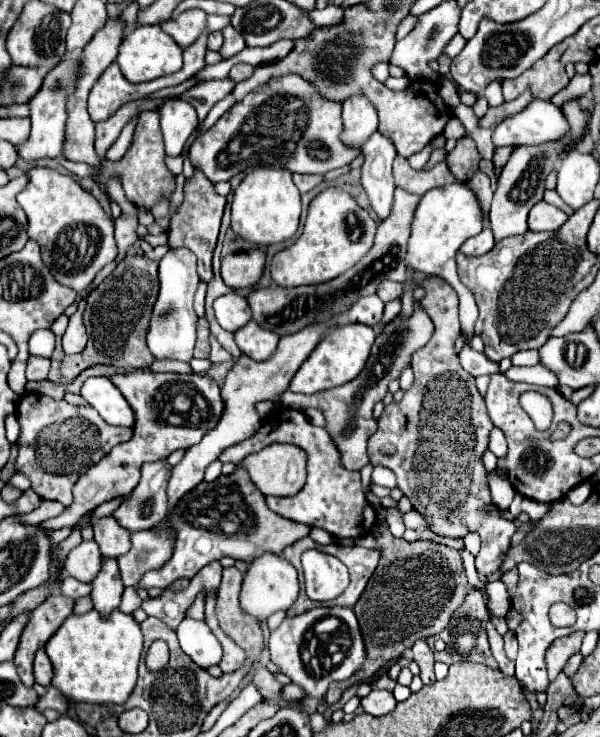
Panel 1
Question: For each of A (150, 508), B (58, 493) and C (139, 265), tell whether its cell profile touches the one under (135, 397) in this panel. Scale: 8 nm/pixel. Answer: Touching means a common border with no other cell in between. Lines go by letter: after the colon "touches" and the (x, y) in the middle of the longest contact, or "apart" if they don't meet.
A: touches (140, 472)
B: touches (94, 463)
C: touches (134, 369)

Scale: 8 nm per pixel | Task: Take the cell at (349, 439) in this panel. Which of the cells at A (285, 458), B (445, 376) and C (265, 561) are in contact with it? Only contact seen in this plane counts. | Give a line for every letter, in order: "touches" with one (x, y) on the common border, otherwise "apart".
A: apart
B: touches (432, 333)
C: apart

